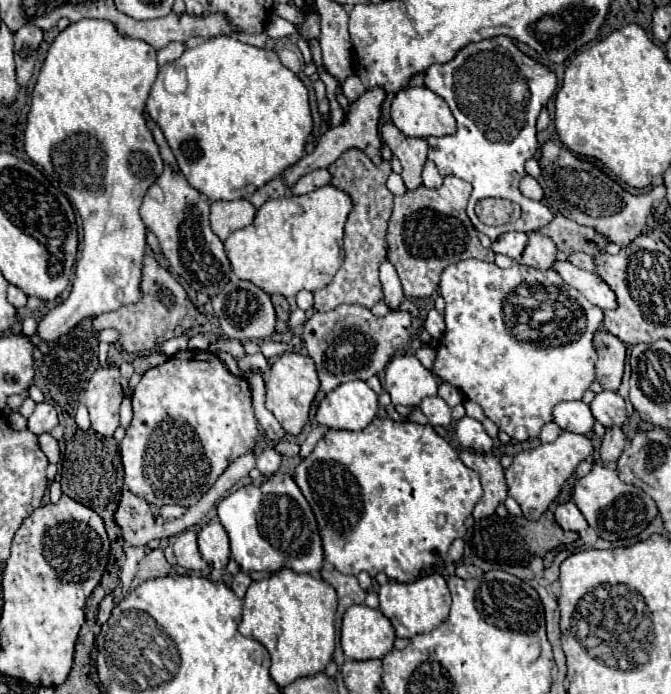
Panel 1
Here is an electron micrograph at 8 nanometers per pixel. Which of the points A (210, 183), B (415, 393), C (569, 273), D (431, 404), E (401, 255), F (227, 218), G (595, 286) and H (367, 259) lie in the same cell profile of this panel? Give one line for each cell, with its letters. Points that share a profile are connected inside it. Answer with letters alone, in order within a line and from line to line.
A
B
C G
D
E
F
H

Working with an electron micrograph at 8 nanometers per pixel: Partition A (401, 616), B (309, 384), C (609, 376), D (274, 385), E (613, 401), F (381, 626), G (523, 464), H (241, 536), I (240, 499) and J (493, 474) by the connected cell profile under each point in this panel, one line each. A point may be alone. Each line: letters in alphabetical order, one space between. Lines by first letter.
A
B D
C
E
F
G
H I
J

